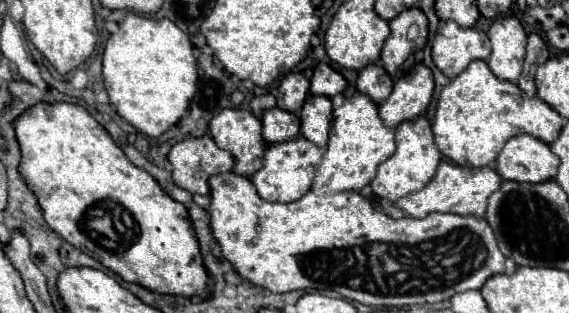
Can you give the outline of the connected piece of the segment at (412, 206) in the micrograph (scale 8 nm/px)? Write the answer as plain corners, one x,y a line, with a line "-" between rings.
442,161
434,179
424,189
398,199
396,205
400,209
404,209
410,217
416,217
416,219
422,219
422,217
426,217
428,213
434,213
434,211
484,217
486,215
486,201
500,187
500,183
502,183
502,177
492,167
476,169
476,167
466,167
466,165
456,165
456,163

